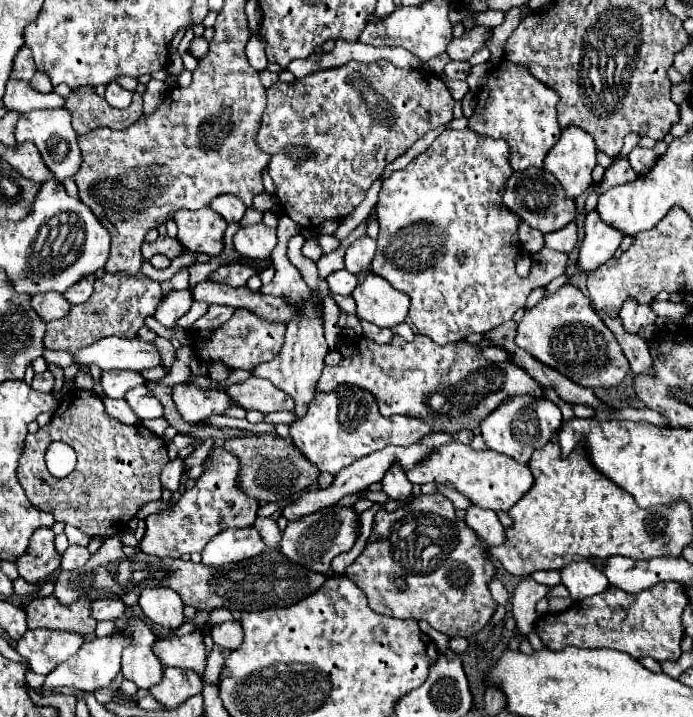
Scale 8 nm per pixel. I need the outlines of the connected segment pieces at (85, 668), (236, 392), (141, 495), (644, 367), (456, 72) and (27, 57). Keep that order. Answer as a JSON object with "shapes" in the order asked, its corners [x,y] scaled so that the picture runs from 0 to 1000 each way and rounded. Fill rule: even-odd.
{"shapes":[[[[173,881],[167,887],[139,890],[139,893],[127,895],[127,898],[118,898],[107,918],[98,918],[92,926],[81,929],[81,934],[75,934],[66,943],[63,960],[75,962],[75,960],[101,957],[101,960],[124,962],[124,965],[139,965],[144,960],[156,960],[159,951],[173,940],[173,915],[176,915],[176,907],[179,907],[179,887],[173,887]]],[[[358,527],[349,536],[335,536],[317,544],[326,547],[332,558],[352,572],[375,572],[375,575],[421,572],[421,555],[395,541],[395,536],[381,527]]],[[[104,544],[104,547],[95,547],[92,555],[87,558],[87,566],[81,569],[72,591],[63,597],[55,597],[52,605],[38,608],[38,619],[35,619],[29,650],[26,650],[26,669],[40,697],[46,700],[46,706],[58,709],[61,714],[72,714],[81,728],[104,731],[133,750],[141,750],[141,748],[156,750],[182,739],[185,728],[196,720],[196,714],[211,700],[228,697],[234,692],[231,658],[242,642],[245,639],[240,630],[240,616],[231,608],[225,608],[222,603],[216,603],[202,591],[182,594],[182,591],[173,591],[167,583],[156,580],[144,552],[136,544]],[[78,614],[89,614],[101,619],[113,633],[113,650],[107,661],[89,669],[78,667],[63,647],[63,616],[78,616]]],[[[874,441],[869,444],[872,452],[883,460],[883,466],[889,469],[892,480],[898,483],[906,505],[909,505],[909,513],[915,522],[941,522],[941,497],[938,497],[938,488],[935,488],[935,477],[926,474],[924,469],[906,469],[906,463],[900,463],[898,457],[898,446],[889,444],[889,446],[877,446]]],[[[646,86],[646,92],[644,92],[641,103],[644,103],[646,109],[672,112],[672,109],[675,109],[675,103],[678,103],[678,89],[675,89],[675,86],[672,86],[672,89],[652,89],[652,86]]],[[[35,64],[35,67],[23,75],[23,81],[20,81],[20,98],[17,98],[14,109],[40,114],[40,112],[49,106],[49,100],[52,100],[52,89],[46,89],[46,75],[43,75],[40,67]]]]}

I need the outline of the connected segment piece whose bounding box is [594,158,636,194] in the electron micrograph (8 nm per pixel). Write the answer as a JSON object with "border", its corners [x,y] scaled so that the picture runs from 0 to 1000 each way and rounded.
{"border":[[[895,220],[895,223],[886,223],[886,229],[874,237],[872,248],[866,254],[857,257],[860,268],[869,271],[886,259],[895,259],[895,257],[906,257],[906,254],[915,254],[918,251],[918,240],[909,234],[906,223],[903,220]]]}

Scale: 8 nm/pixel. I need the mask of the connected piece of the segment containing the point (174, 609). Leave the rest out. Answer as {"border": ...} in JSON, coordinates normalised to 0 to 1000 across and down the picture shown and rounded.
{"border":[[[211,820],[202,828],[202,848],[222,870],[254,879],[266,868],[263,837],[248,820]]]}

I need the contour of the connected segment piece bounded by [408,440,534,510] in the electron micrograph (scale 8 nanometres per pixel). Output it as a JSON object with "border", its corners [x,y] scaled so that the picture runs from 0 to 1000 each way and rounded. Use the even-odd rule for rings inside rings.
{"border":[[[652,614],[649,619],[641,619],[629,625],[629,630],[620,636],[620,642],[612,642],[606,653],[595,653],[589,658],[589,669],[595,675],[615,675],[615,672],[652,672],[664,689],[678,695],[684,703],[693,703],[696,709],[710,711],[733,711],[742,706],[771,675],[768,656],[756,647],[745,647],[745,642],[733,642],[733,636],[722,636],[719,630],[687,630],[678,622],[664,619],[661,614]]]}

